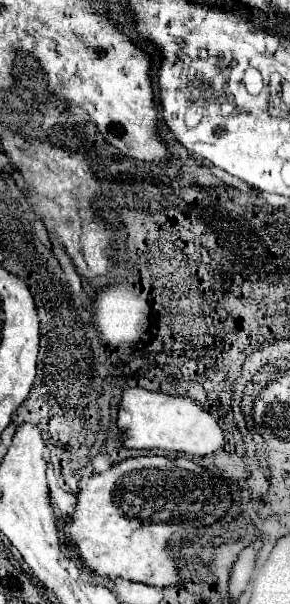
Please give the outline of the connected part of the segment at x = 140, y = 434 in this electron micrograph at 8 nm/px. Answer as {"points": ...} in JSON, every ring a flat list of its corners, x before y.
{"points":[[125,388,123,400,119,406,117,426,121,430,121,442,127,448,141,450,167,450,167,452,185,452,207,456,225,446,225,436,211,412,189,396,175,396,153,392,145,388]]}

